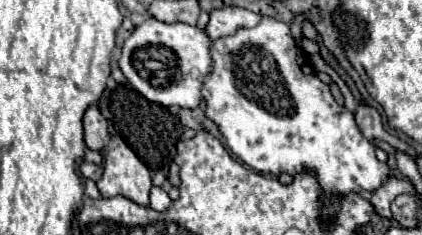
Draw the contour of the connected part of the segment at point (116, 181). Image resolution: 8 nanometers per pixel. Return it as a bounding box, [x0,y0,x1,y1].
[97,137,153,205]

